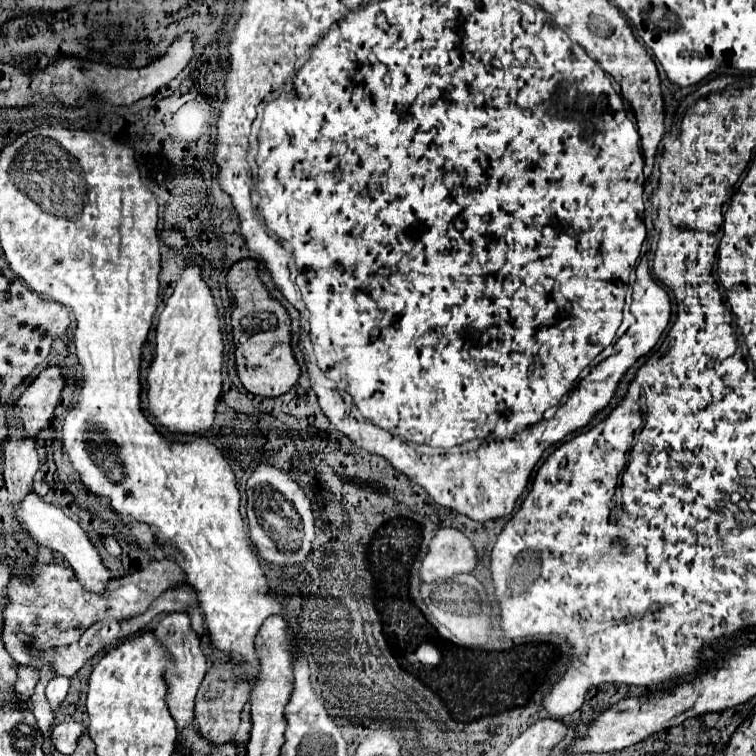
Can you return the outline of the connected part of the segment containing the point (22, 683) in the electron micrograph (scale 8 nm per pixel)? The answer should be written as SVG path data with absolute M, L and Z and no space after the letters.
M19 665L19 679L17 679L15 687L23 697L31 697L33 689L37 685L37 679L39 679L39 675L37 675L37 671L33 667Z

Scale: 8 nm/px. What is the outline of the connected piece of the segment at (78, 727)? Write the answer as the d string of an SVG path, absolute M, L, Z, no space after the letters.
M69 721L69 723L57 723L57 725L53 725L51 737L53 737L53 743L55 743L55 747L57 747L59 753L71 755L79 747L79 739L85 733L87 733L85 725Z

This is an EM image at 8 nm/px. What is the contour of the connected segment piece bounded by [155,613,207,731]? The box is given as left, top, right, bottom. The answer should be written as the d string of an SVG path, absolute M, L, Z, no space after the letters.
M169 613L165 615L159 625L155 627L155 635L161 639L161 643L165 643L165 647L169 649L171 657L173 657L173 667L167 671L165 679L169 683L169 693L167 693L167 705L171 709L171 715L177 723L177 731L181 731L183 727L193 723L193 707L195 707L195 695L197 689L205 677L207 671L207 663L205 663L205 655L199 647L199 635L191 629L191 619L187 613Z

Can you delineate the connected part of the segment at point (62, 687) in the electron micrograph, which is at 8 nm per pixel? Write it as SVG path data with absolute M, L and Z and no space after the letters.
M55 677L49 681L49 687L47 687L47 699L53 713L57 713L65 695L67 695L67 689L69 689L69 679L67 677Z

